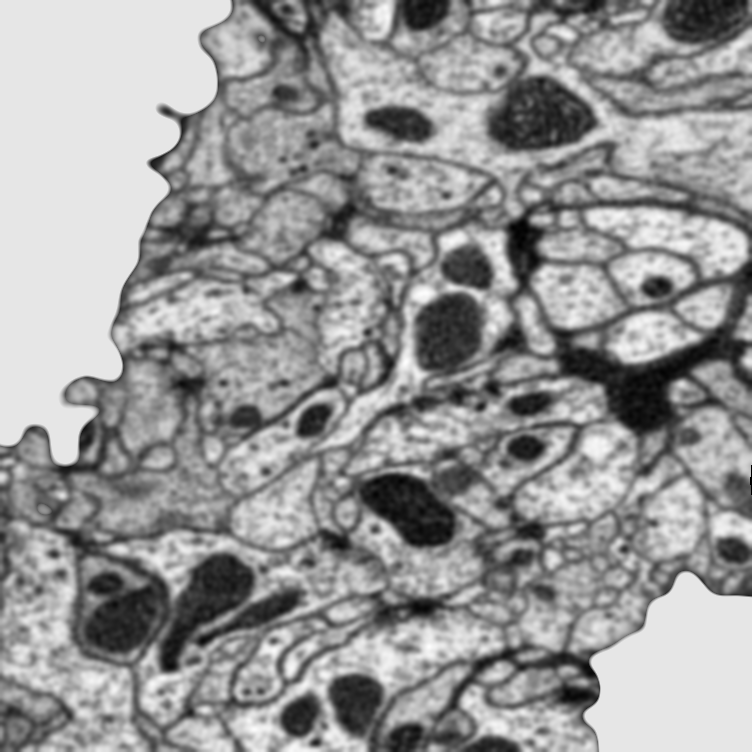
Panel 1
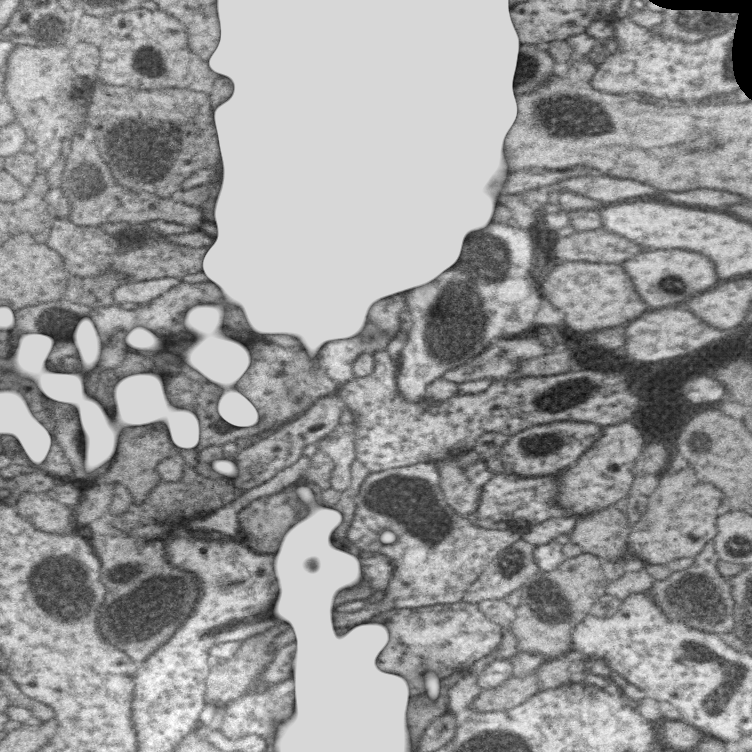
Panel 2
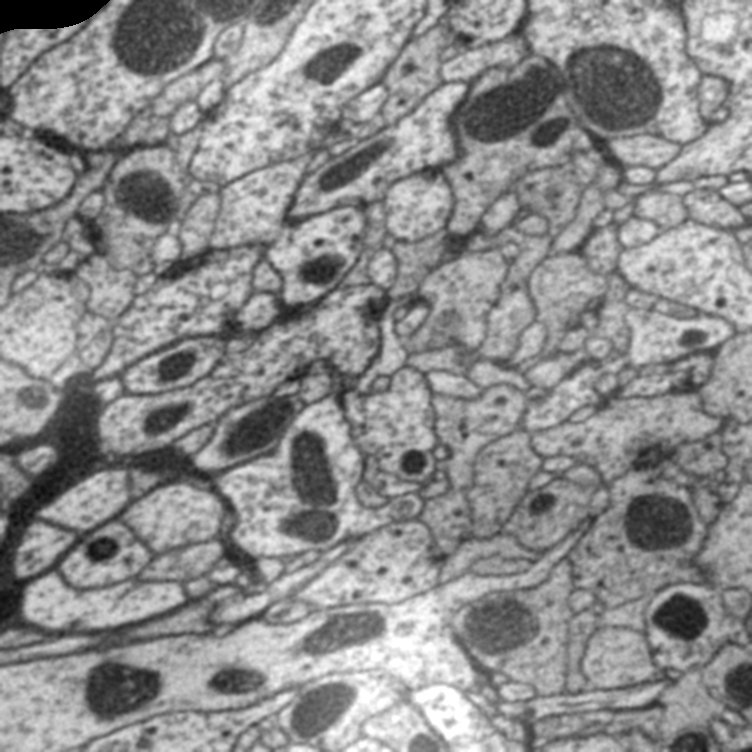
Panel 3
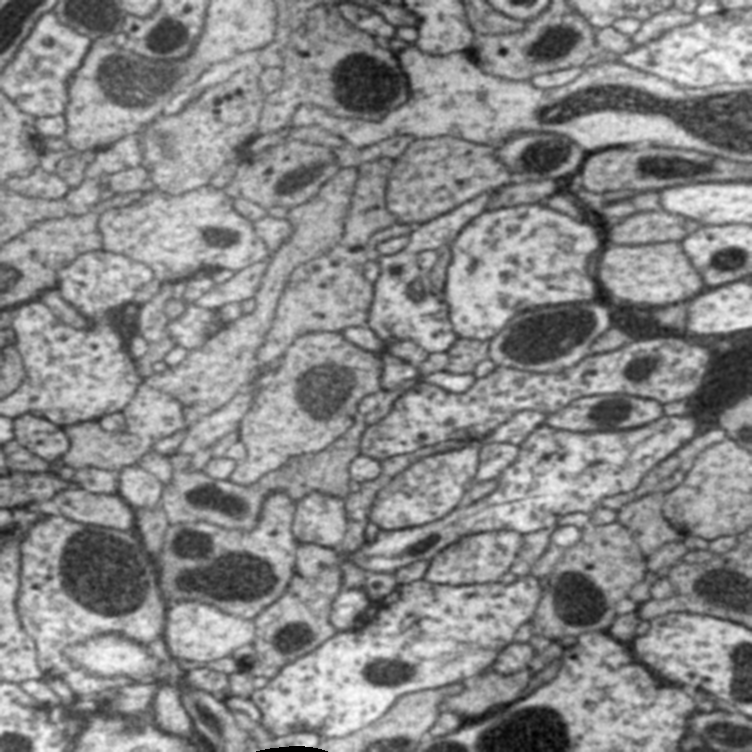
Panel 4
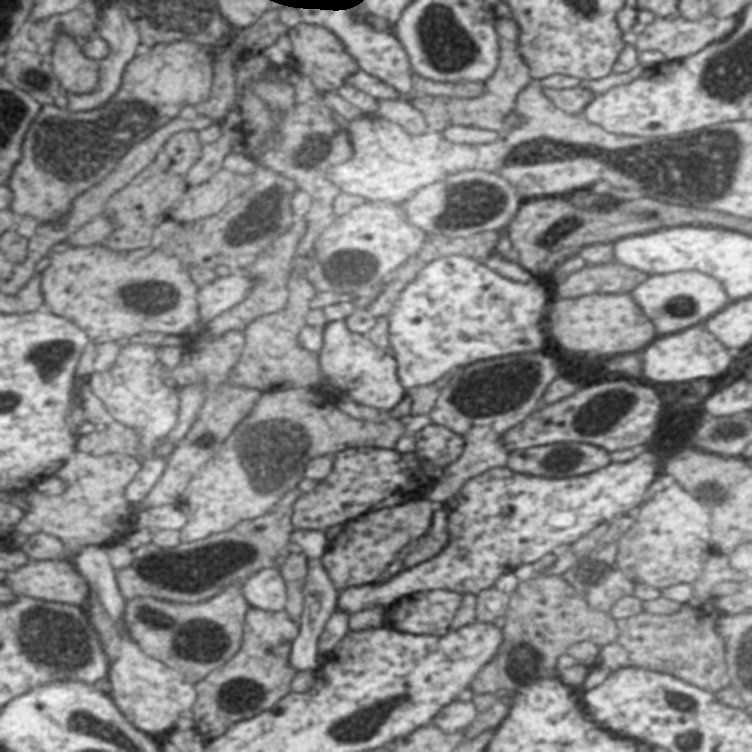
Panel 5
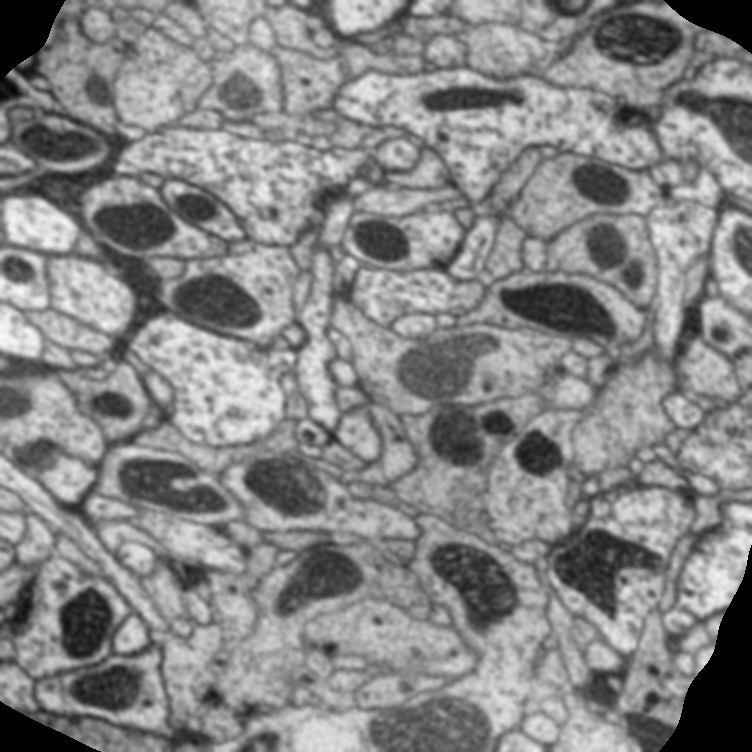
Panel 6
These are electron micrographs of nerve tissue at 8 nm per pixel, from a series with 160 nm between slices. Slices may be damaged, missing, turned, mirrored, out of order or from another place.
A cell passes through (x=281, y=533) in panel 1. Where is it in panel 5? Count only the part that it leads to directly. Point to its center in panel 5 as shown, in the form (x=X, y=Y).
(x=267, y=591)

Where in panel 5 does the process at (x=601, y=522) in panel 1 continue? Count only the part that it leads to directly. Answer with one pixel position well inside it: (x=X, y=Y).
(x=597, y=580)

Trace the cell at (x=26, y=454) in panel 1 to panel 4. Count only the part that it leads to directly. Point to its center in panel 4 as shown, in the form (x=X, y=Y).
(x=151, y=416)

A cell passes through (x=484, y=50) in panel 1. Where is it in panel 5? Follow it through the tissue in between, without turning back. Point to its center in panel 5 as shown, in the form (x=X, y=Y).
(x=488, y=112)

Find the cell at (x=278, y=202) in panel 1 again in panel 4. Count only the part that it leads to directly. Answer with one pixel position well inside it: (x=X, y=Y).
(x=209, y=377)

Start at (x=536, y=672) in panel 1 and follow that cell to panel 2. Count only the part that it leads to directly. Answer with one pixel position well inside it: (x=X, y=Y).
(x=519, y=688)

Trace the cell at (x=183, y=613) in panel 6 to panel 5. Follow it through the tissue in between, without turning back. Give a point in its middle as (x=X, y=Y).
(x=413, y=121)

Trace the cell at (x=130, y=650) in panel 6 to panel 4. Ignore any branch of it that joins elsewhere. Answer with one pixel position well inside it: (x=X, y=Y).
(x=445, y=29)

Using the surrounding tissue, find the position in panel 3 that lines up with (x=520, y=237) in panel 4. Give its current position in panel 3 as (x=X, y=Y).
(x=294, y=521)

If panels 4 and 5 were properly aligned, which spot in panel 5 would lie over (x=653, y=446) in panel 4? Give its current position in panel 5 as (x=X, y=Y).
(x=593, y=496)

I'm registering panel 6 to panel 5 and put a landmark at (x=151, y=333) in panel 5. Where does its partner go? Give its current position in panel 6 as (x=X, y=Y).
(x=487, y=539)

